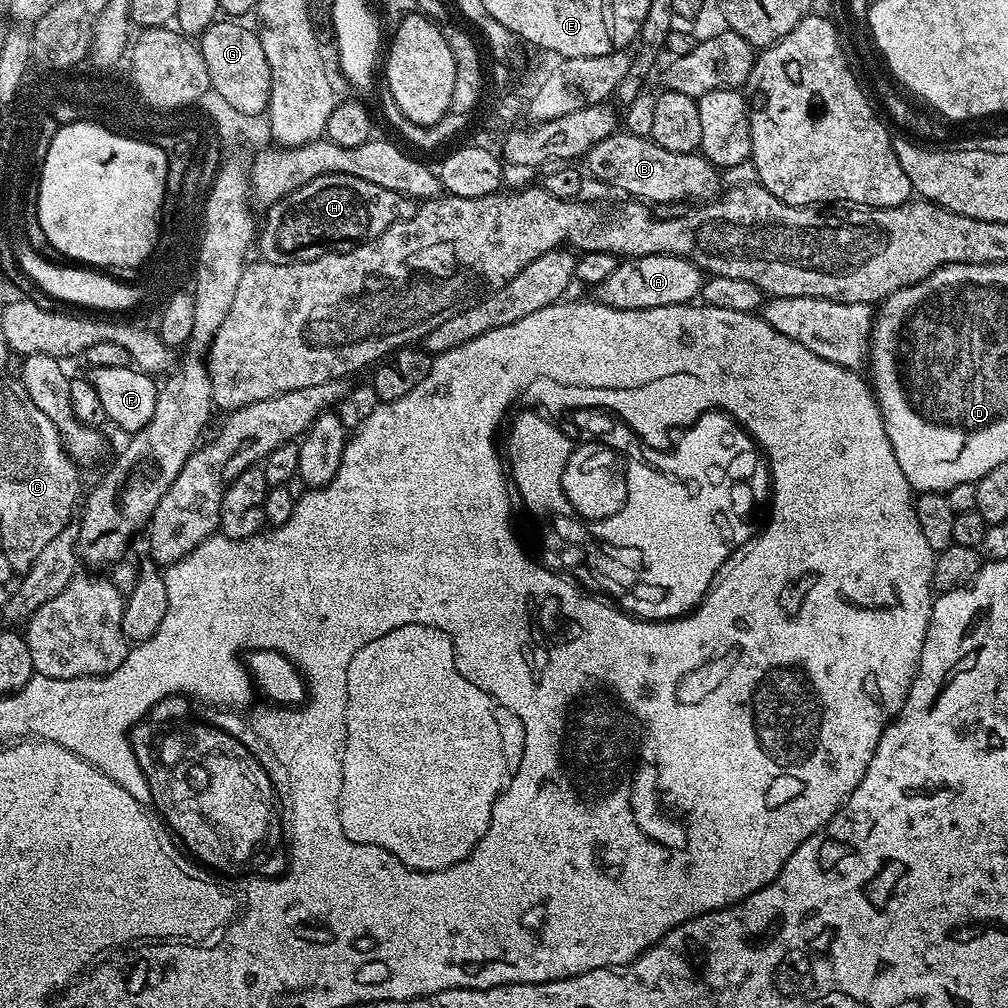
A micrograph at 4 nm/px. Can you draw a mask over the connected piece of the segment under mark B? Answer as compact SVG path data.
M617 130L598 142L582 158L587 175L625 192L625 197L647 202L652 206L685 202L711 202L721 195L721 173L704 159L691 152L671 152L658 146L647 136L633 136L627 130Z

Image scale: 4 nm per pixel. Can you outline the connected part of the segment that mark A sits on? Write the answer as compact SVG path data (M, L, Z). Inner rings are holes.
M633 256L621 259L614 274L606 282L595 285L594 296L599 303L618 310L650 310L695 301L705 279L697 264L681 256Z

